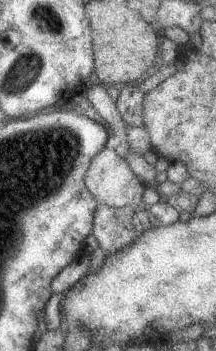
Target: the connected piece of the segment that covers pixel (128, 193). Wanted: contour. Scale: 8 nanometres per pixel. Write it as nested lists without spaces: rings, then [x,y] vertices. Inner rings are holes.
[[[102,149],[91,158],[83,183],[84,188],[99,204],[102,203],[116,208],[132,205],[143,206],[141,195],[145,185],[131,173],[124,158],[119,157],[114,150]]]

